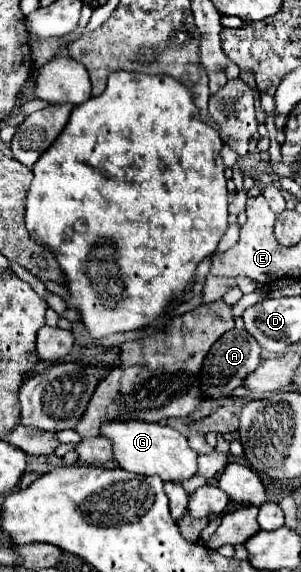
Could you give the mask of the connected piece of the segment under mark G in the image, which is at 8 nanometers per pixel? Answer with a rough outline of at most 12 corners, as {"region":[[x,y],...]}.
{"region":[[111,420],[101,434],[127,472],[179,482],[197,452],[171,426]]}

